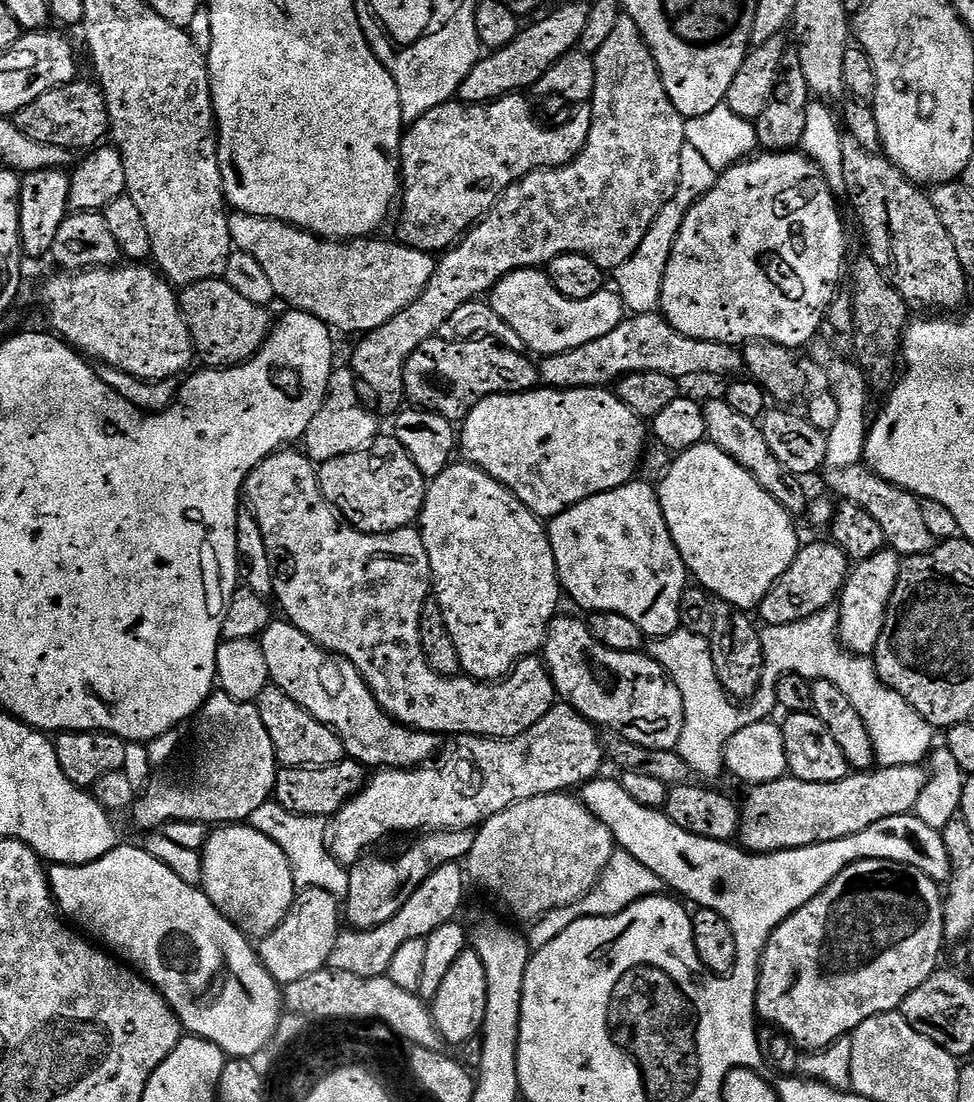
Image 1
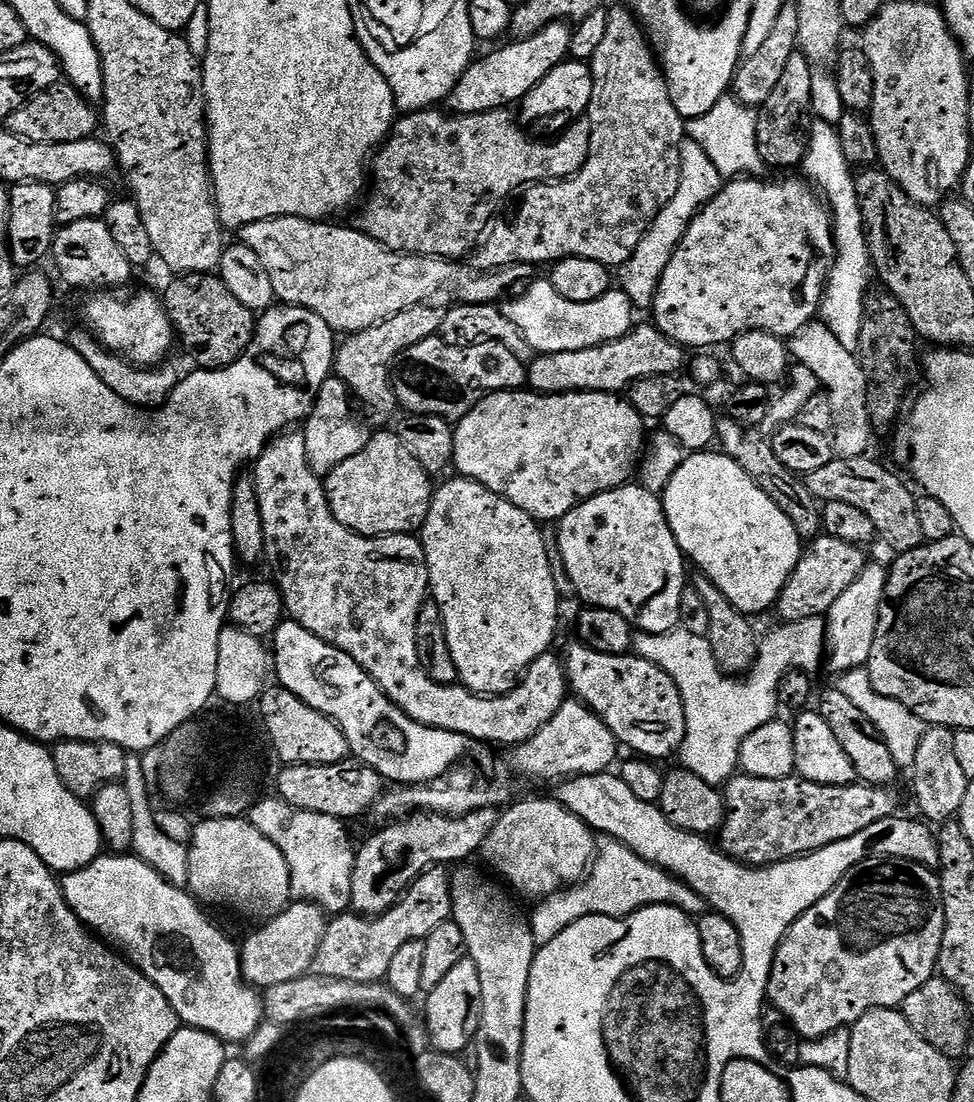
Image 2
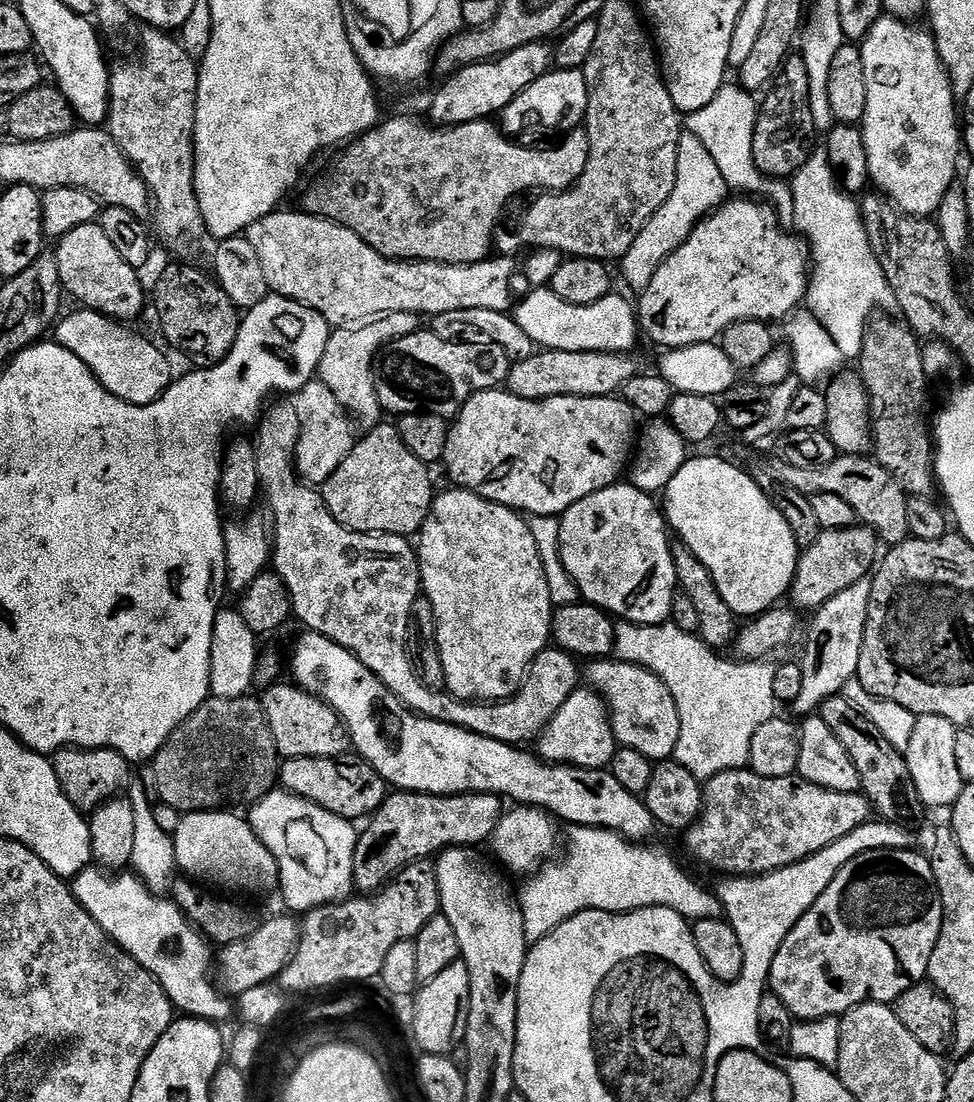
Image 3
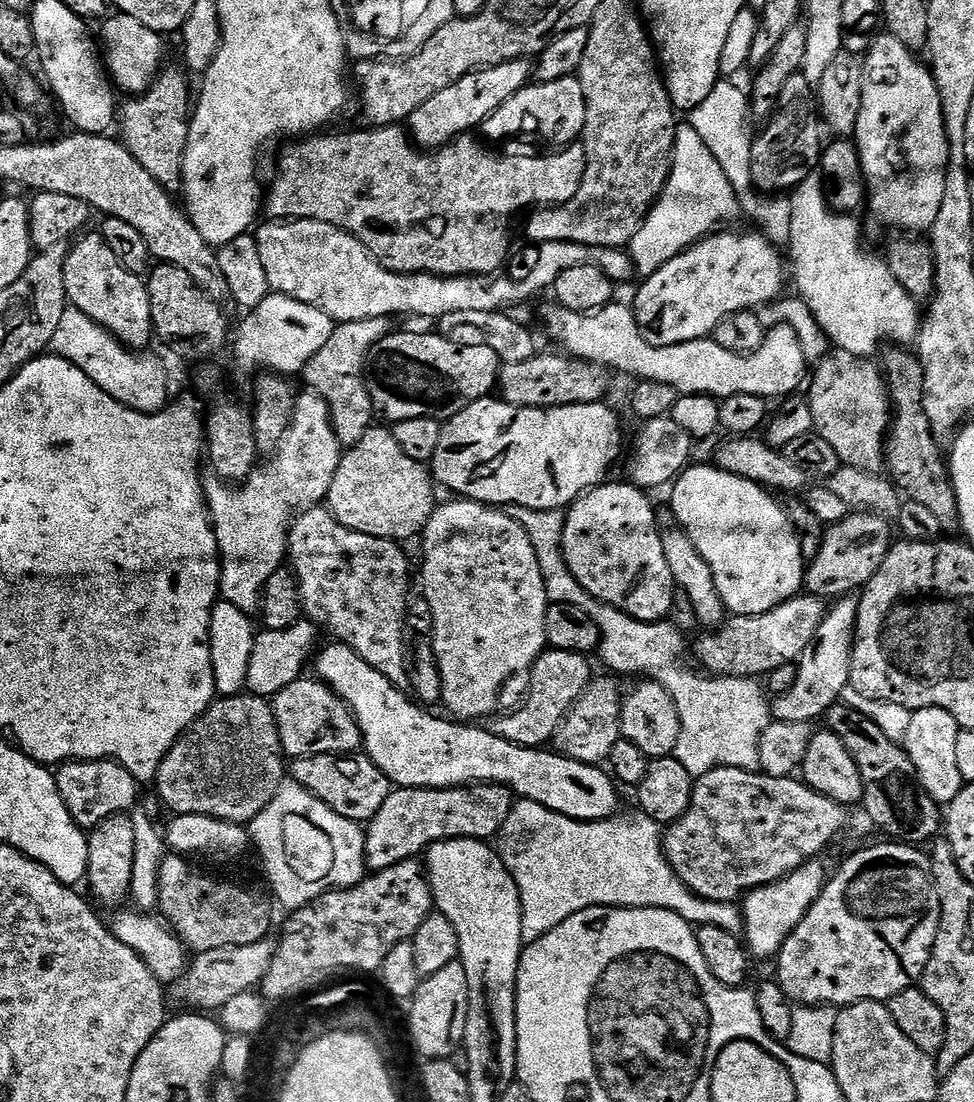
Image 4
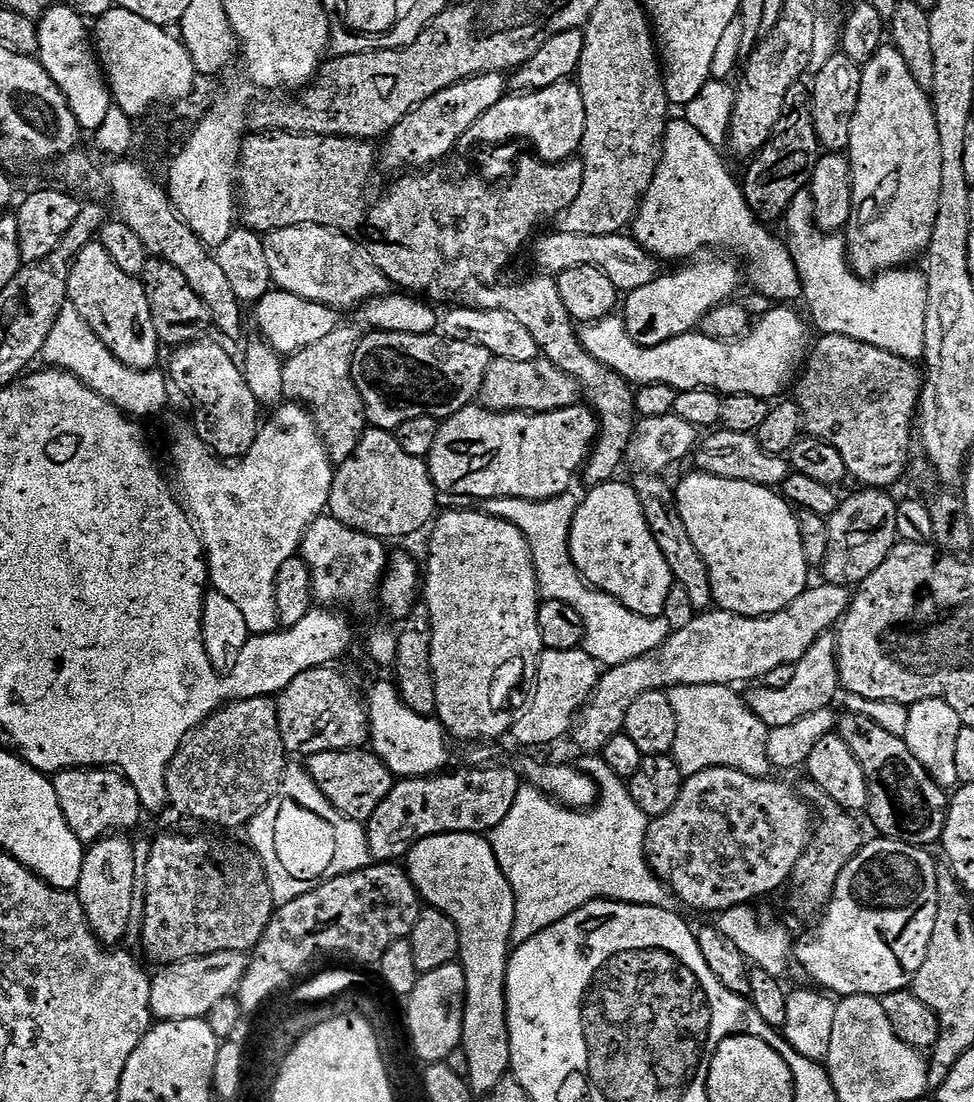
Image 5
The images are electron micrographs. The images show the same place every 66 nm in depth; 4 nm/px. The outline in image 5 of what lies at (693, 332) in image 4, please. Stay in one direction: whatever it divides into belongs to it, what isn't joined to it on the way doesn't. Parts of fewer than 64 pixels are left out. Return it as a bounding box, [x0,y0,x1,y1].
[622,259,742,346]

